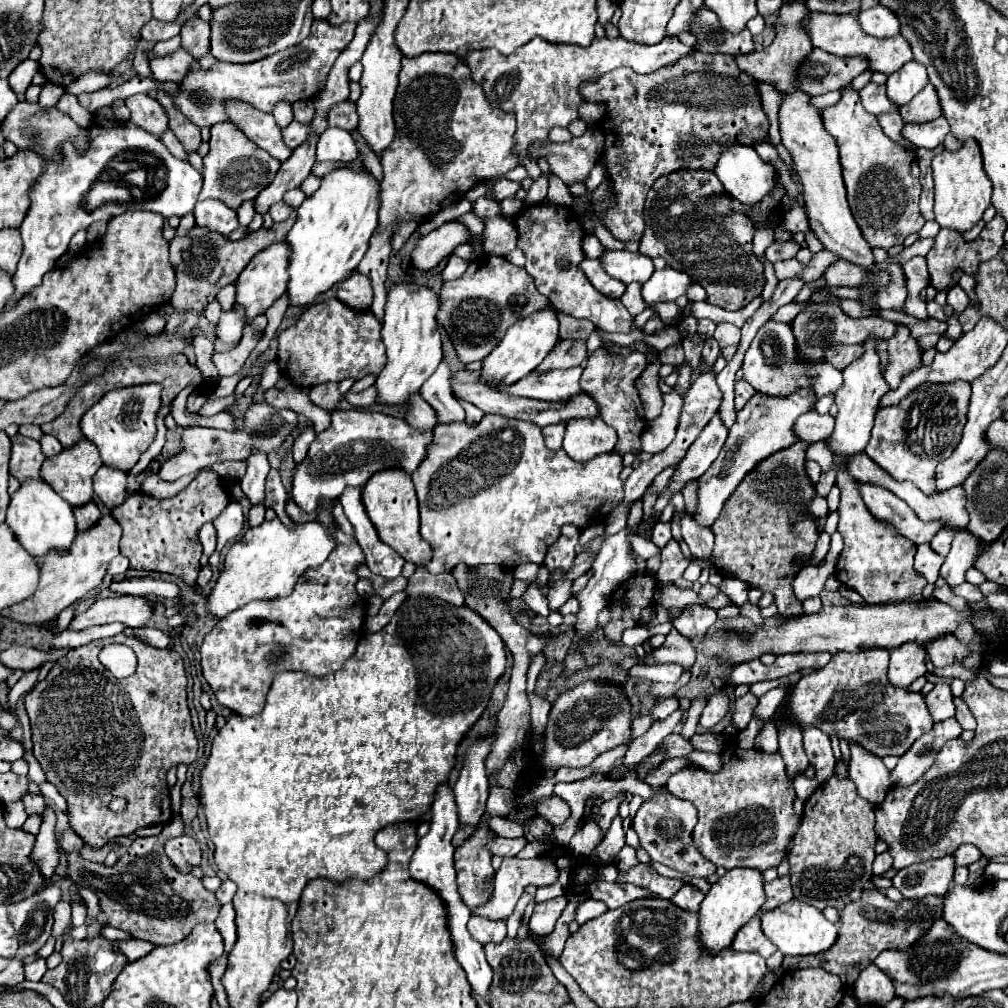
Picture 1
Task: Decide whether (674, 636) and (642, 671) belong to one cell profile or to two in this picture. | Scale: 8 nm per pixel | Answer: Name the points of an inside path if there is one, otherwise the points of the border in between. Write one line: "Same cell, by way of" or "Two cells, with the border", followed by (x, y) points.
Two cells, with the border (642, 662), (645, 665), (649, 666), (657, 665), (658, 663), (675, 663), (679, 664), (679, 666), (682, 666), (684, 671)

